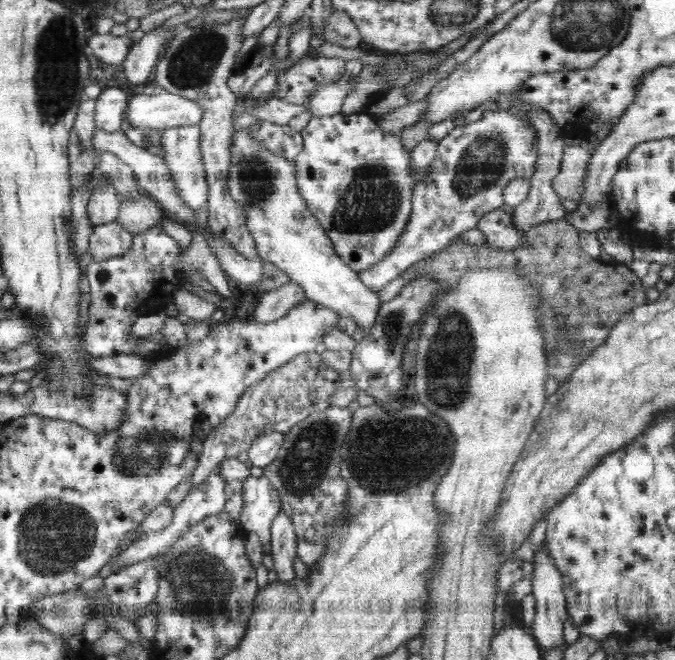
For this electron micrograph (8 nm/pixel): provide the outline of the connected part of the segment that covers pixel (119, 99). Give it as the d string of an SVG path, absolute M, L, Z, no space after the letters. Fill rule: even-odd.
M106 86L95 100L94 120L97 128L106 132L125 130L124 118L128 97L124 89Z

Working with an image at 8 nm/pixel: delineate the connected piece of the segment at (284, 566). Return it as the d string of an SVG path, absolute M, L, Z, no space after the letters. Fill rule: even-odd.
M283 511L272 522L270 541L277 580L286 585L294 583L297 578L294 571L294 558L297 556L296 535L293 524Z

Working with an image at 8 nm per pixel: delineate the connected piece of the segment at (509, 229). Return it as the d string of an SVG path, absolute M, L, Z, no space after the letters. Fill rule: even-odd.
M501 207L487 212L477 222L478 230L486 237L486 245L494 250L511 253L523 242L523 232L513 225L512 217Z

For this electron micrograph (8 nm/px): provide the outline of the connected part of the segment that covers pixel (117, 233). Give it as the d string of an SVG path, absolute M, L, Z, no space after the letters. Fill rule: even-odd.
M117 220L94 226L89 238L88 252L92 261L103 261L128 252L132 246L133 234L130 234Z

